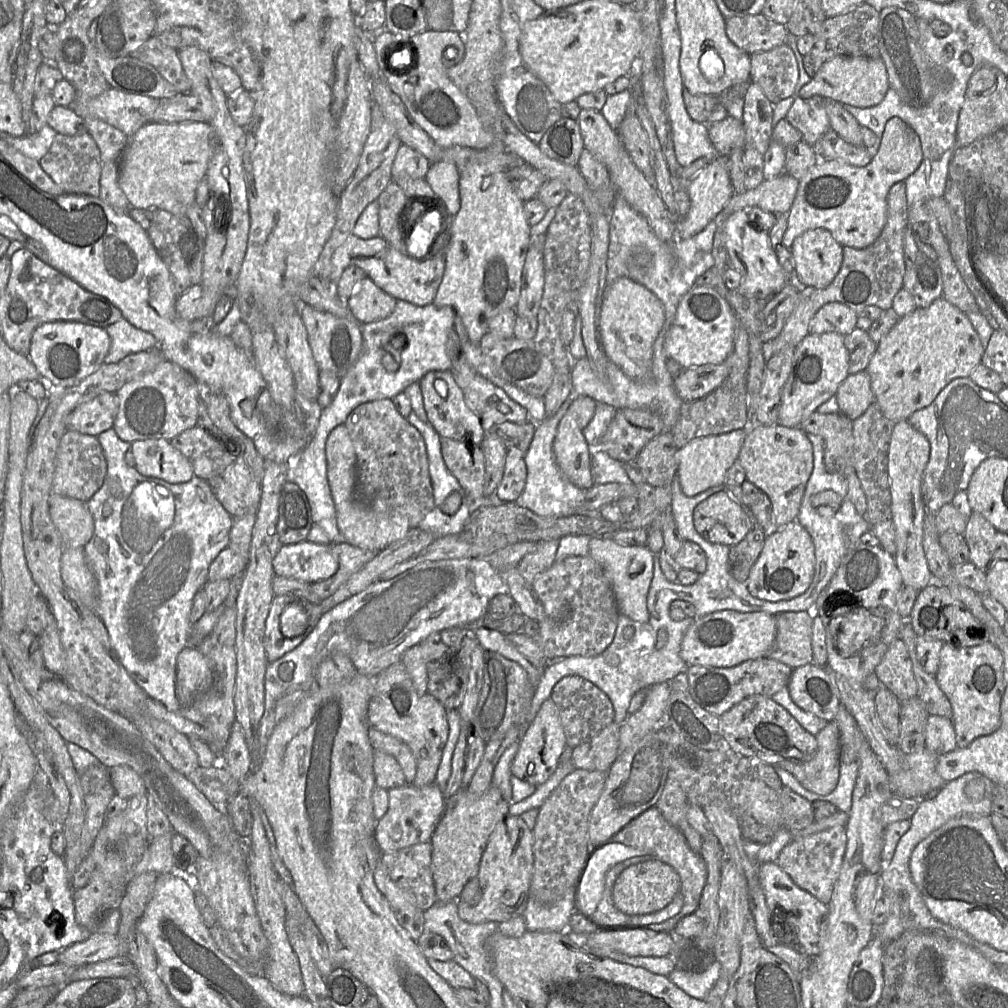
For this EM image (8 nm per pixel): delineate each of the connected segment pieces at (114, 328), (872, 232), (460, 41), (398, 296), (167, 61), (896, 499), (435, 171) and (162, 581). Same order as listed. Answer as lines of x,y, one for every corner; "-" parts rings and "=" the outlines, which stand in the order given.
125,318
104,328
110,337
110,348
104,359
105,364
117,363
126,356
157,346
156,338
141,330
=
897,117
887,121
877,152
867,166
857,167
840,160
819,159
799,180
796,197
787,213
788,225
783,245
790,249
797,236
810,229
823,228
844,247
869,247
885,227
891,187
912,175
922,160
919,136
=
428,29
409,39
415,49
414,67
406,72
381,69
381,77
390,85
417,124
442,147
462,146
487,149
495,140
479,119
467,96
447,76
447,69
459,63
465,54
464,37
457,31
=
351,234
332,256
330,285
334,287
345,269
350,266
363,269
367,278
396,300
426,306
433,303
441,284
445,271
445,256
442,253
432,253
417,259
391,247
381,236
361,239
=
150,36
131,56
152,65
180,93
191,93
178,50
163,44
156,36
=
907,420
896,423
889,446
888,473
892,496
892,521
895,525
896,565
901,573
903,585
911,586
918,591
932,583
923,547
924,519
926,506
922,495
922,479
930,457
930,442
920,431
916,430
=
450,161
433,162
430,164
424,180
442,204
436,203
444,222
450,224
450,215
456,215
461,206
458,167
=
113,429
102,432
97,438
105,454
107,474
102,487
86,502
94,519
94,532
92,538
84,546
86,562
97,582
98,605
95,613
107,630
115,656
136,684
149,698
161,703
167,710
178,711
183,706
176,696
176,661
179,653
190,646
193,625
189,618
193,599
206,584
211,563
223,549
229,546
234,519
217,500
206,480
194,476
186,483
170,484
161,479
145,477
135,467
129,466
125,462
125,455
129,451
131,443
121,440

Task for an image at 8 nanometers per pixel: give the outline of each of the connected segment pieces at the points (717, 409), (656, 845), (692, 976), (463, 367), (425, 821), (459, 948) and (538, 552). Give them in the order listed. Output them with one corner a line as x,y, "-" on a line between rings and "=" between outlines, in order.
738,320
733,349
724,363
730,368
730,373
719,387
702,399
682,404
679,418
670,430
678,449
683,448
696,438
729,433
739,429
748,431
746,382
749,367
749,344
748,333
=
652,806
633,819
617,832
610,840
611,843
621,843
625,846
647,850
647,855
653,856
672,866
680,877
680,894
683,897
681,911
673,918
664,922
643,925
653,931
669,932
673,930
679,920
693,914
699,907
700,898
707,880
707,867
700,853
693,851
682,831
670,824
661,814
657,806
=
713,958
713,962
702,971
672,970
668,978
690,997
704,1000
720,976
720,963
=
455,329
448,331
446,351
451,360
451,373
464,394
466,404
474,411
486,425
513,422
525,424
530,422
527,410
512,400
500,387
476,372
464,359
461,341
=
435,783
423,787
406,784
388,792
388,810
375,829
375,840
382,854
429,841
445,809
444,792
=
456,900
448,902
436,902
430,909
424,912
425,931
442,936
453,953
453,960
464,968
474,979
482,981
490,993
496,976
493,972
492,962
487,952
487,939
496,932
499,923
486,922
482,924
470,924
463,921
458,915
=
559,539
539,542
538,548
521,560
517,567
520,574
529,584
533,583
538,574
546,571
555,563
558,547

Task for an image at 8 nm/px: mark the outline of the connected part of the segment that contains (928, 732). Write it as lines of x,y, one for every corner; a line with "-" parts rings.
929,715
925,729
925,749
935,754
957,749
956,733
951,718

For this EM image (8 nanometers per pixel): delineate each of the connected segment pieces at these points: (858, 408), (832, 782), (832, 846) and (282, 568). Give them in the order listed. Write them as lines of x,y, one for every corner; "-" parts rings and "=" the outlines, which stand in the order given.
867,371
848,375
839,386
835,397
841,413
851,420
860,417
875,402
=
834,722
815,736
817,751
806,761
782,760
775,768
790,772
800,784
817,794
828,794
836,787
840,767
840,731
=
834,826
805,837
793,835
793,839
780,852
776,863
796,885
827,905
842,866
846,844
846,826
=
308,541
283,545
273,559
276,576
302,580
307,583
329,579
339,568
333,545

